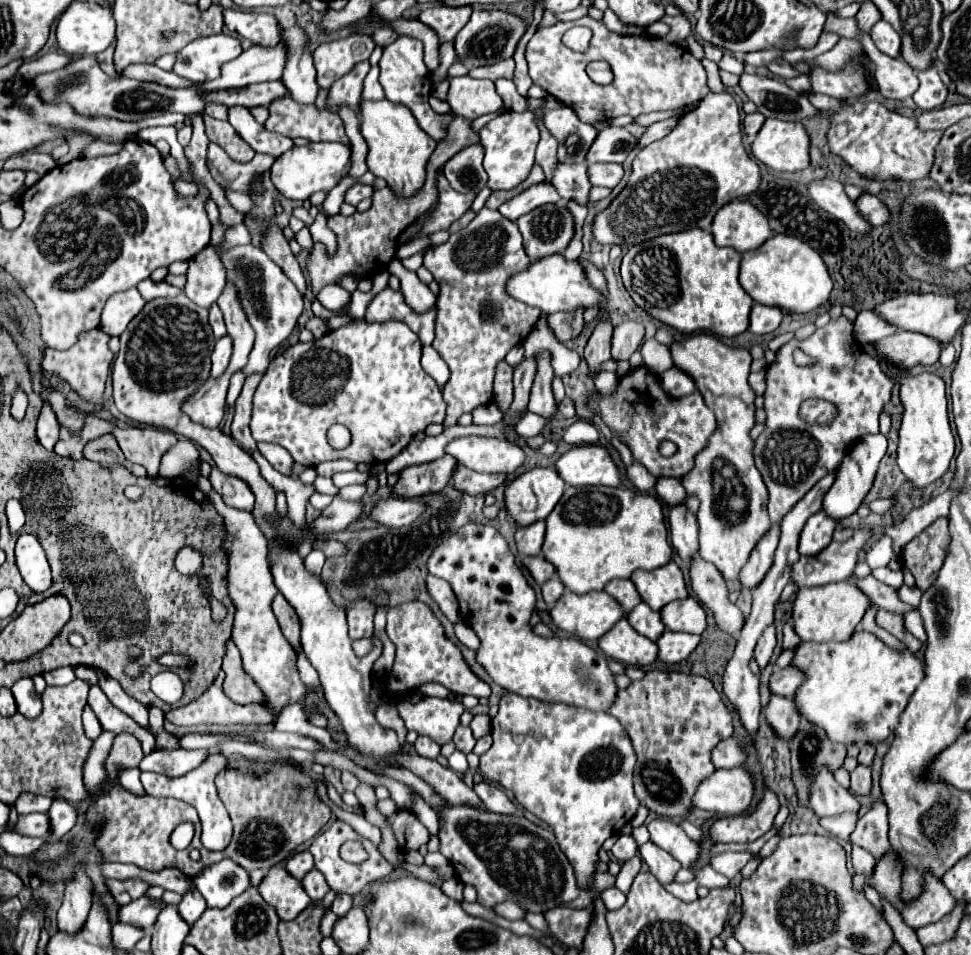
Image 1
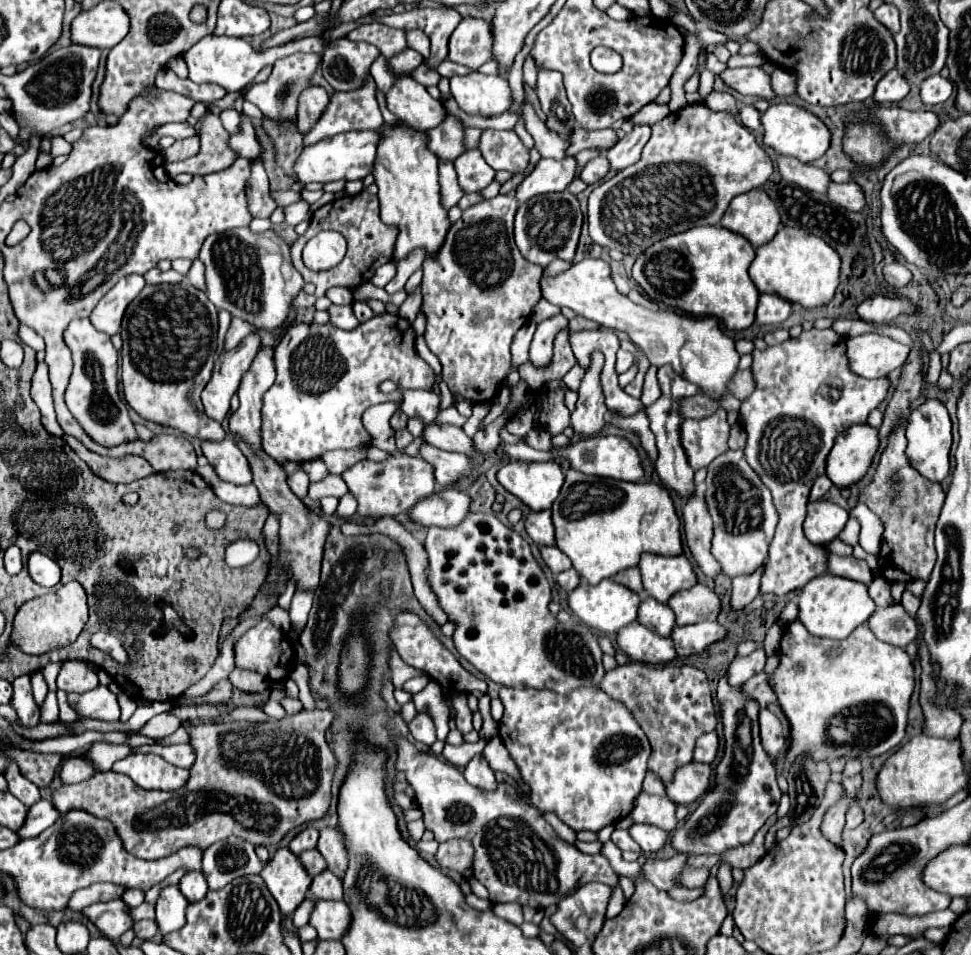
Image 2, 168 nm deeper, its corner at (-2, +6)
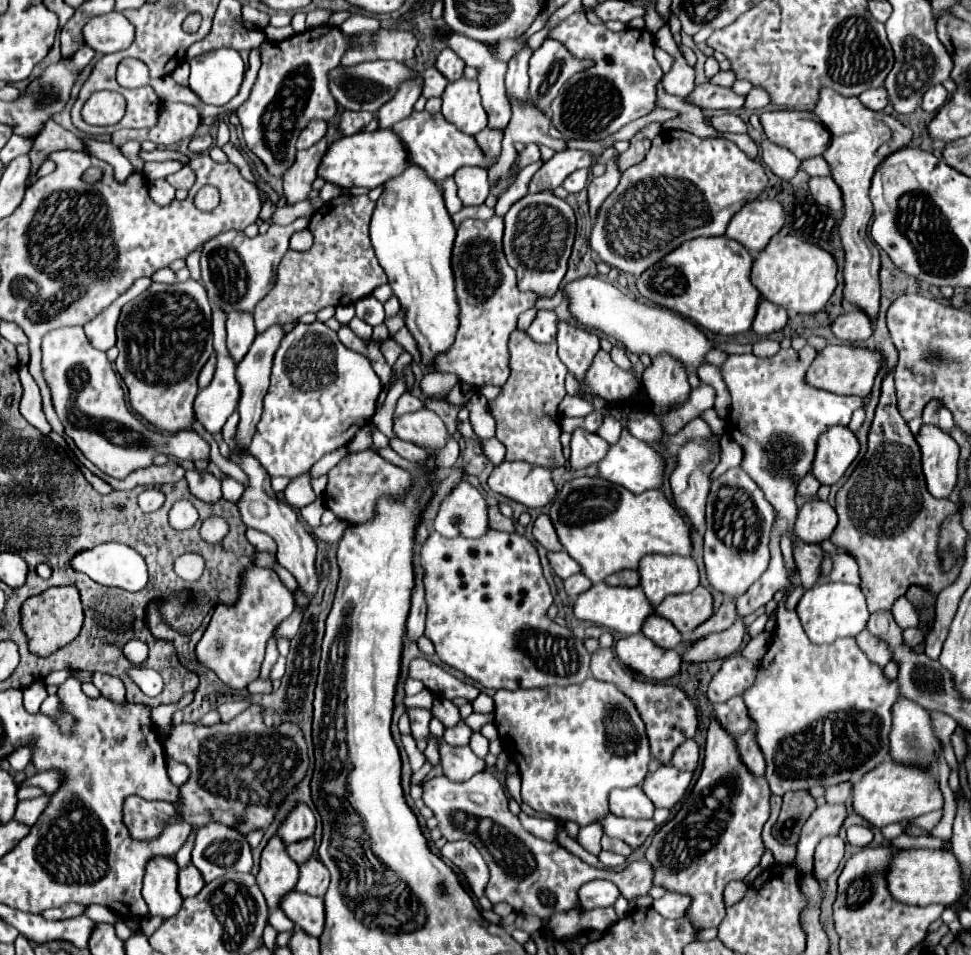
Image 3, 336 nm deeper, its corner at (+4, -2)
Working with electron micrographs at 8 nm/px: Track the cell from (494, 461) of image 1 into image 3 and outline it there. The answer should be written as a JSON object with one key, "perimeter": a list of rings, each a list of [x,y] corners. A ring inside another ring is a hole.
{"perimeter":[[[427,408],[393,418],[393,432],[401,440],[417,442],[419,446],[433,450],[433,452],[439,452],[447,442],[445,424],[435,412]]]}

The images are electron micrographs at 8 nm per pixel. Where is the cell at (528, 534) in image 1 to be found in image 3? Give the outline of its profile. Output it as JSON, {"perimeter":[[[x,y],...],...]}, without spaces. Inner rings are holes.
{"perimeter":[[[541,514],[541,516],[533,522],[533,536],[535,536],[535,540],[537,540],[543,548],[547,548],[549,552],[553,552],[553,550],[563,550],[559,538],[557,538],[557,532],[555,532],[555,528],[553,528],[553,524],[551,524],[549,514]]]}

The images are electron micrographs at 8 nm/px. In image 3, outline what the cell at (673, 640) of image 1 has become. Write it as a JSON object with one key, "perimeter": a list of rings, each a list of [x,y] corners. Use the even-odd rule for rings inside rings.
{"perimeter":[[[737,618],[731,628],[717,634],[709,634],[707,638],[701,638],[693,646],[683,648],[681,658],[687,662],[707,662],[717,658],[727,658],[739,650],[743,636],[745,636],[745,624],[741,618]]]}

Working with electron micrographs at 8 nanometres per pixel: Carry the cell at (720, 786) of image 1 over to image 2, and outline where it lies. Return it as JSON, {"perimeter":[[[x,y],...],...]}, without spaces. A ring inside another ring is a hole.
{"perimeter":[[[691,762],[675,772],[671,784],[665,786],[667,796],[675,804],[691,804],[713,786],[713,768],[709,764]]]}

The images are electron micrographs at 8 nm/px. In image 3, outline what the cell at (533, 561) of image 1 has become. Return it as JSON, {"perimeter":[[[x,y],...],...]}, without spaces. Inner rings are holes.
{"perimeter":[[[561,550],[561,552],[549,552],[549,564],[555,570],[555,574],[559,578],[563,578],[563,580],[569,578],[569,576],[573,576],[573,574],[577,574],[577,572],[581,572],[581,566],[565,550]]]}

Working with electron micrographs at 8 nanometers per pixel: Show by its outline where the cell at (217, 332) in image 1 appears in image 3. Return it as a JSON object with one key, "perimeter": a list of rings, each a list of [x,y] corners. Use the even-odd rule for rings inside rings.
{"perimeter":[[[214,351],[205,366],[200,371],[198,377],[198,385],[200,389],[205,388],[208,386],[214,376],[215,367],[217,361],[217,353]]]}

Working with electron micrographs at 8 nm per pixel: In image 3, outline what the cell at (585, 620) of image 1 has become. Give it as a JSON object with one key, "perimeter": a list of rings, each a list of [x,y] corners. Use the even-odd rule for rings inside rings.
{"perimeter":[[[605,582],[593,584],[587,592],[583,592],[577,600],[575,600],[575,616],[579,620],[587,620],[587,622],[595,622],[597,626],[609,628],[613,632],[619,632],[623,636],[629,634],[637,634],[645,622],[645,618],[649,618],[651,614],[655,614],[655,608],[651,602],[647,602],[645,592],[641,590],[641,586],[635,588],[627,588],[627,586],[609,586]]]}

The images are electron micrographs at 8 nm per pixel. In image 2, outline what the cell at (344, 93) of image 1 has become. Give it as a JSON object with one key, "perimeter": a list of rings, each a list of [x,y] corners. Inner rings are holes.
{"perimeter":[[[367,78],[367,86],[359,86],[359,90],[333,92],[333,96],[329,98],[327,110],[323,112],[323,118],[319,118],[313,130],[309,130],[309,134],[303,138],[303,144],[309,146],[323,138],[331,138],[335,134],[349,132],[349,130],[379,130],[381,126],[383,126],[383,118],[375,100],[375,80]]]}

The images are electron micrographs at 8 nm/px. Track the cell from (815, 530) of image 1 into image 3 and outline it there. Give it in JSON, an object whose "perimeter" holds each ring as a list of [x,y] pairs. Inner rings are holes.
{"perimeter":[[[811,498],[807,500],[797,514],[793,532],[799,540],[807,544],[819,544],[827,540],[837,526],[837,514],[829,502]]]}

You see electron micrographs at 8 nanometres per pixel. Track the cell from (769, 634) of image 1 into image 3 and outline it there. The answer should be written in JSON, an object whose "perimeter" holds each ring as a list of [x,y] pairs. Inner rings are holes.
{"perimeter":[[[739,652],[725,658],[721,670],[707,686],[709,702],[725,702],[733,696],[741,696],[755,682],[757,666],[743,658]]]}

